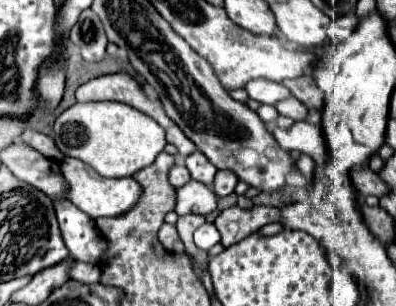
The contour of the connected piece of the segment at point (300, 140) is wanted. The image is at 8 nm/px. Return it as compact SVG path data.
M266 123L266 127L270 129L270 133L276 137L276 143L282 147L282 149L286 149L286 151L292 151L292 149L296 149L296 151L302 151L302 153L308 153L318 165L326 159L324 155L326 155L326 141L322 141L322 131L318 129L318 127L314 127L314 125L308 125L308 123L294 123L290 129L280 129L280 127L276 127L276 123Z

